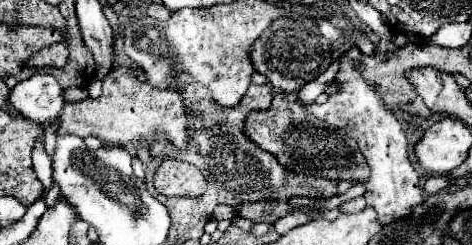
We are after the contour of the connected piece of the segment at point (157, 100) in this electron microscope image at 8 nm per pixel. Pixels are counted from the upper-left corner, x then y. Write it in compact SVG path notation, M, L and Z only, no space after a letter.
M114 67L106 77L102 85L102 95L92 99L84 99L80 103L64 103L60 123L56 129L56 135L78 135L78 137L96 137L104 145L114 147L126 147L128 141L136 143L140 141L156 141L162 133L166 137L166 143L172 145L178 151L184 151L190 145L188 139L188 119L190 113L186 111L182 103L182 95L178 91L160 91L152 89L146 83L144 73L136 67Z

